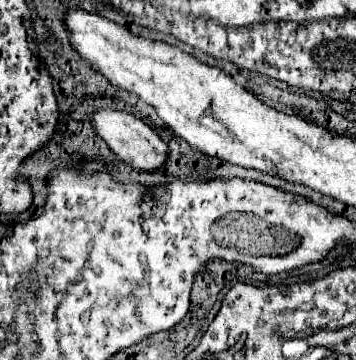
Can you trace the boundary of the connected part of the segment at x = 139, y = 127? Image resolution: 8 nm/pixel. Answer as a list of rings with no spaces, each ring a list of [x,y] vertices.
[[[99,110],[93,114],[93,126],[97,128],[97,132],[103,136],[103,140],[109,144],[109,148],[129,166],[139,168],[139,170],[147,170],[147,172],[155,172],[159,168],[165,166],[167,162],[167,144],[157,136],[155,130],[151,130],[145,122],[141,122],[139,118],[119,112],[119,110]]]

